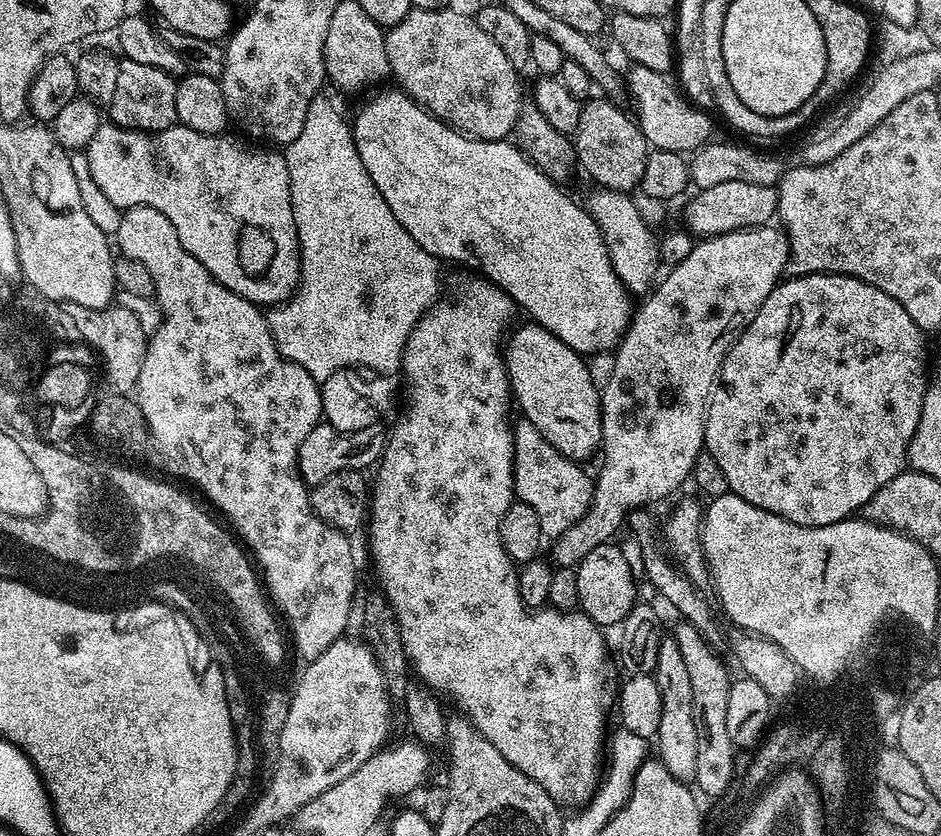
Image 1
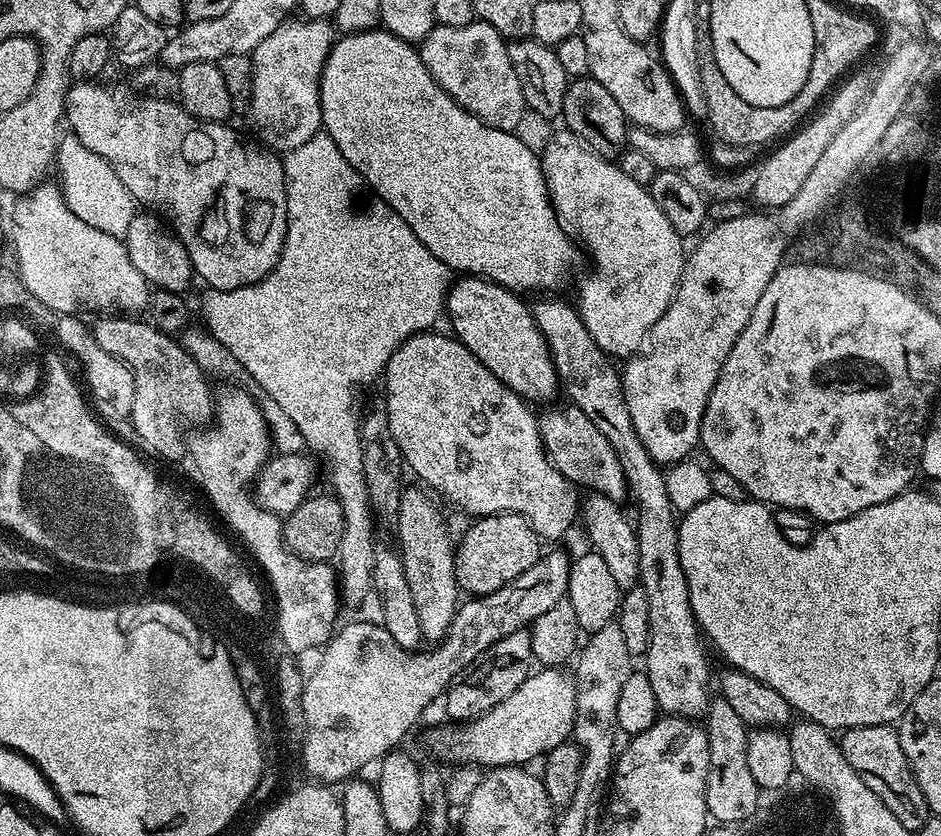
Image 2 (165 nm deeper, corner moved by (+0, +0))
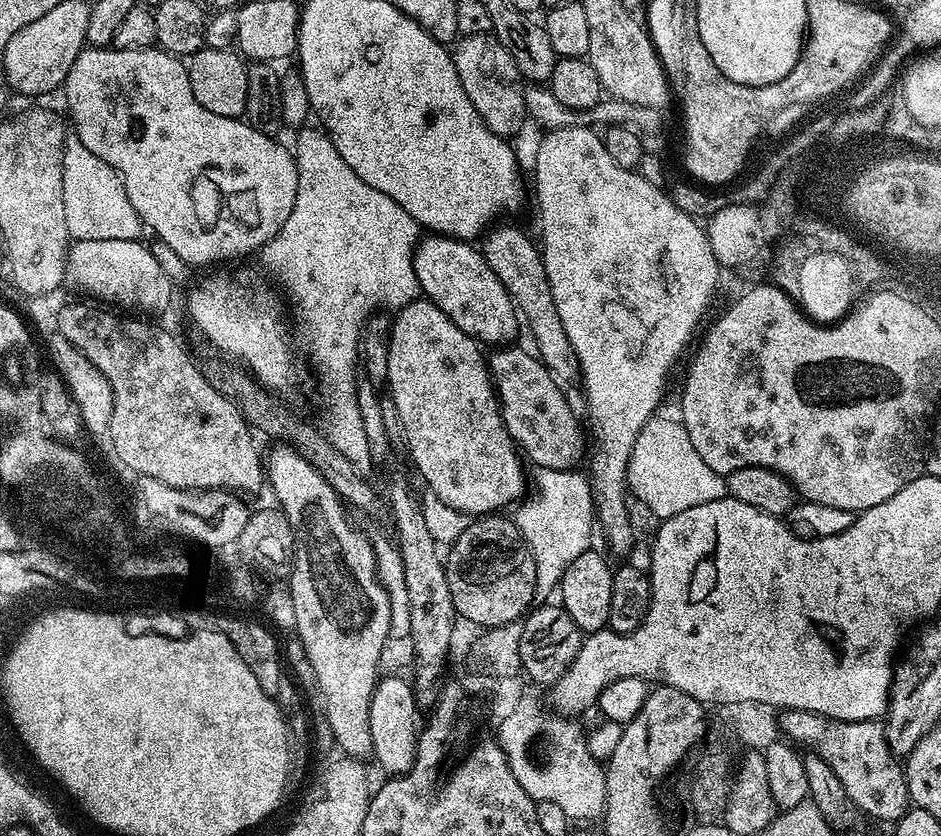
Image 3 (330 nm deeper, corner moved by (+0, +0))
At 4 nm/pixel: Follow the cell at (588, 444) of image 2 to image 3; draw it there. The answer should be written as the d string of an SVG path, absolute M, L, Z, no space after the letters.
M497 347L493 351L496 353L487 357L488 372L492 375L492 385L496 387L496 396L500 400L504 429L510 434L513 445L527 459L529 456L536 468L575 469L579 465L576 463L586 456L585 429L584 432L580 429L580 420L550 369L529 349L528 353L526 349L516 347Z

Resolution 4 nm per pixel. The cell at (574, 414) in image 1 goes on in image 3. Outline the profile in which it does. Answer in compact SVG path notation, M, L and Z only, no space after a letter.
M425 235L417 243L414 254L414 274L420 283L421 293L431 300L434 306L438 306L438 310L442 310L442 314L446 314L446 318L450 318L450 322L454 322L454 326L458 326L458 330L462 330L481 345L511 345L515 341L512 339L515 338L516 331L522 328L516 301L508 293L506 286L502 286L502 282L498 282L498 274L494 274L494 270L490 270L483 251L479 247L472 247L476 246L467 240L456 240L453 236Z

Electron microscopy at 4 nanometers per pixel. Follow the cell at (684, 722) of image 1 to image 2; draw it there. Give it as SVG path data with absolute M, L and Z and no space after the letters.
M540 298L537 304L531 305L532 317L538 326L538 330L546 338L548 349L552 355L552 361L556 367L557 381L562 385L562 392L568 395L567 399L575 404L577 408L582 410L582 414L586 414L586 418L590 418L590 422L594 422L594 426L598 426L598 430L602 430L602 435L606 438L606 442L610 442L610 446L614 446L614 454L618 454L618 462L622 462L622 470L628 479L628 491L631 499L637 500L636 516L634 512L634 527L636 529L636 537L638 538L638 558L640 559L640 582L639 587L646 590L646 599L648 600L649 613L650 613L650 642L648 643L648 650L642 657L643 667L646 669L648 677L650 678L650 686L654 686L654 698L658 698L658 706L661 713L675 714L678 716L685 716L688 720L696 720L703 717L710 707L710 695L708 696L708 656L704 653L706 649L705 641L702 639L699 624L696 623L696 617L692 614L692 607L690 606L690 594L688 593L688 583L686 582L686 574L680 565L680 555L678 554L678 534L680 533L678 527L678 516L674 511L671 502L670 494L667 493L667 482L665 480L665 473L662 471L661 465L657 464L655 460L650 458L650 454L646 450L646 446L642 446L642 438L638 438L638 430L634 430L634 422L630 422L630 410L626 406L626 398L624 397L624 387L620 381L621 373L618 368L615 368L613 357L607 356L605 352L598 346L598 342L594 342L594 338L590 338L590 330L586 330L586 326L582 322L579 311L575 307L572 308L564 300L544 300L548 298Z

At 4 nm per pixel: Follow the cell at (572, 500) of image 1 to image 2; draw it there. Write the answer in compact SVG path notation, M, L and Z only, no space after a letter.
M436 331L419 332L406 338L406 342L394 350L382 373L390 434L394 434L394 442L398 442L405 465L421 480L417 480L421 485L453 500L462 511L469 512L469 517L513 512L526 518L541 541L563 541L573 531L575 524L572 523L575 520L577 523L581 515L582 496L577 485L570 483L548 457L540 437L537 413L528 409L531 408L529 401L494 378L455 335L443 336Z

